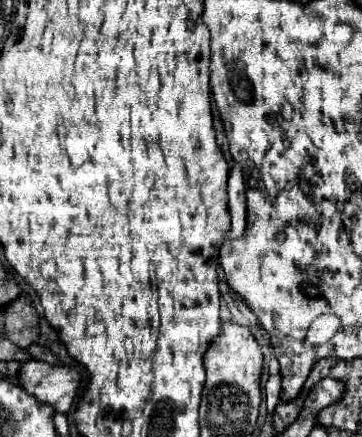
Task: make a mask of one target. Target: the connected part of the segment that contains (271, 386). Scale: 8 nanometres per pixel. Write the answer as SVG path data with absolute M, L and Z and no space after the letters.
M269 375L265 385L265 401L269 411L273 411L275 405L279 403L279 393L281 393L281 375Z

